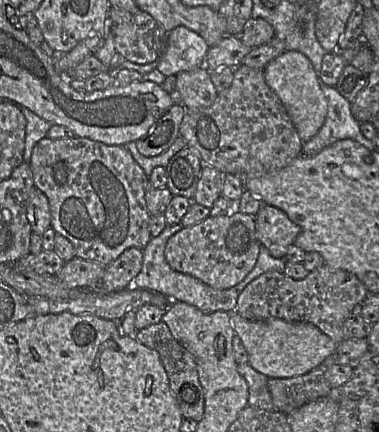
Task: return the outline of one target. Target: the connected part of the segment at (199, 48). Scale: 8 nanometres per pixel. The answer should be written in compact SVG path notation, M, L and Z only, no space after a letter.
M178 26L168 33L167 45L157 69L166 77L203 66L210 46L196 32Z

